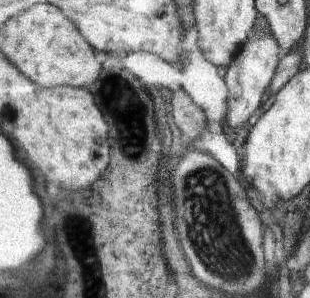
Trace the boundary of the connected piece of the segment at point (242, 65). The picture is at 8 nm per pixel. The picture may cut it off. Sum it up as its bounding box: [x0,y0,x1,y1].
[224,29,281,133]

